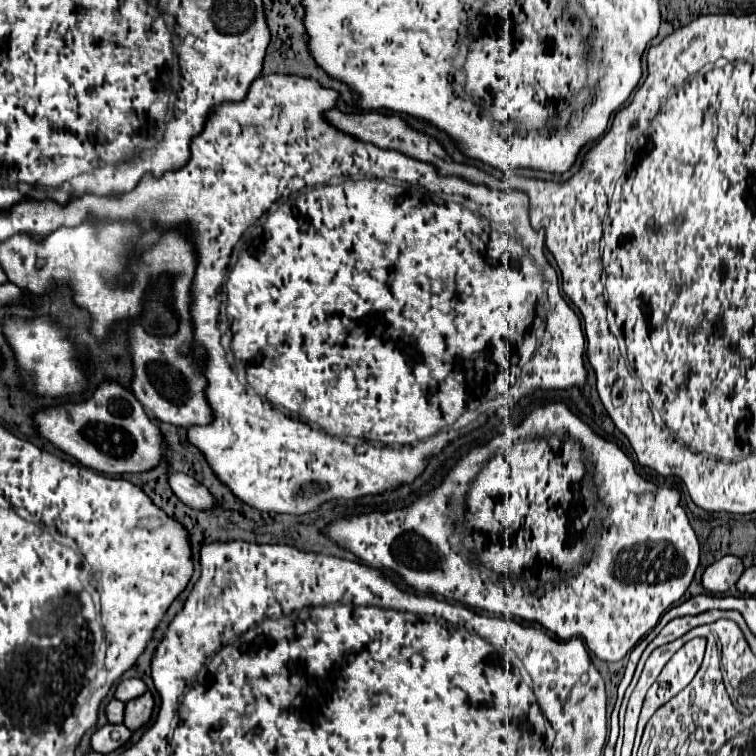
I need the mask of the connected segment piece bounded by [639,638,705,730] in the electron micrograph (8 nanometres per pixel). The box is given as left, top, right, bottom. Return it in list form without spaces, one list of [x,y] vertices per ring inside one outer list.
[[[693,638],[675,652],[675,656],[665,664],[659,678],[655,680],[655,684],[649,688],[645,696],[641,716],[639,716],[639,730],[645,728],[647,720],[653,716],[653,712],[659,706],[669,702],[677,692],[681,692],[693,680],[693,676],[701,666],[703,654],[705,654],[703,638]]]

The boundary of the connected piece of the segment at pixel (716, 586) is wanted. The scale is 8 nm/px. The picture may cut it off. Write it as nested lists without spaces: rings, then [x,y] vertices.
[[[723,556],[721,560],[707,566],[707,570],[703,572],[701,584],[711,594],[723,594],[731,586],[735,586],[735,582],[743,574],[743,570],[745,568],[737,556]]]

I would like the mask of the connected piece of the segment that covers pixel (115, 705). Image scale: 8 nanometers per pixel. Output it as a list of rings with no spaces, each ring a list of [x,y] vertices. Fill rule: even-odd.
[[[111,700],[111,702],[105,706],[107,722],[121,724],[121,722],[123,722],[123,710],[125,710],[125,704],[123,704],[123,702],[119,702],[119,700]]]

